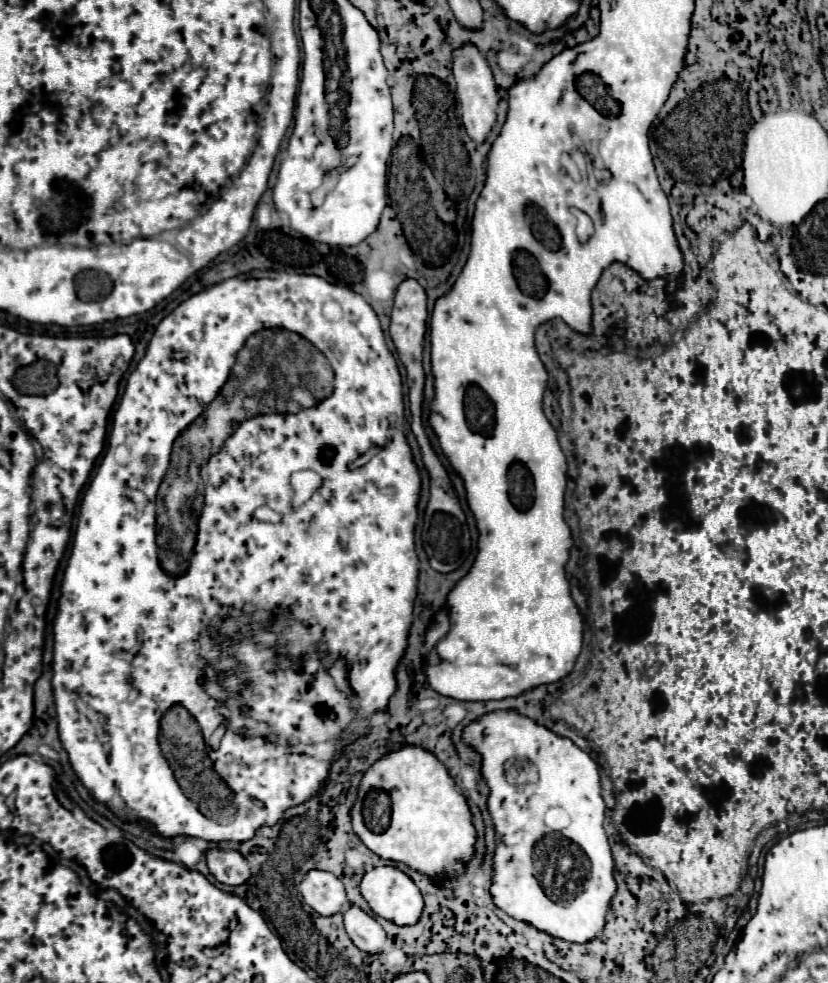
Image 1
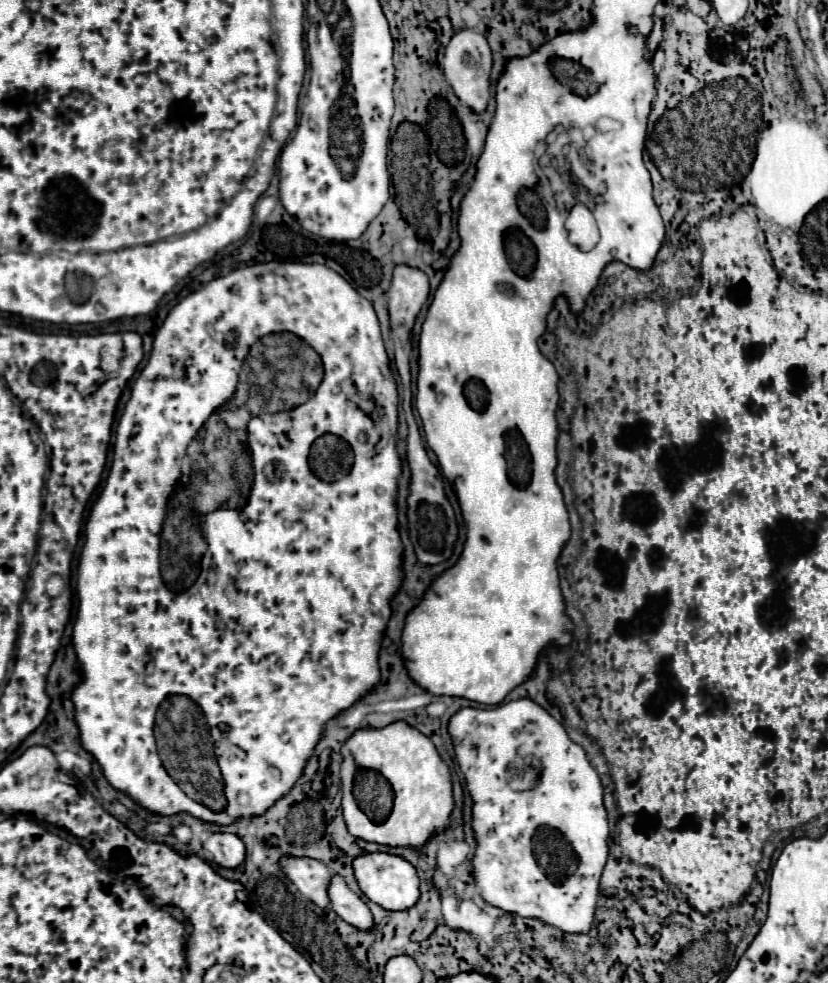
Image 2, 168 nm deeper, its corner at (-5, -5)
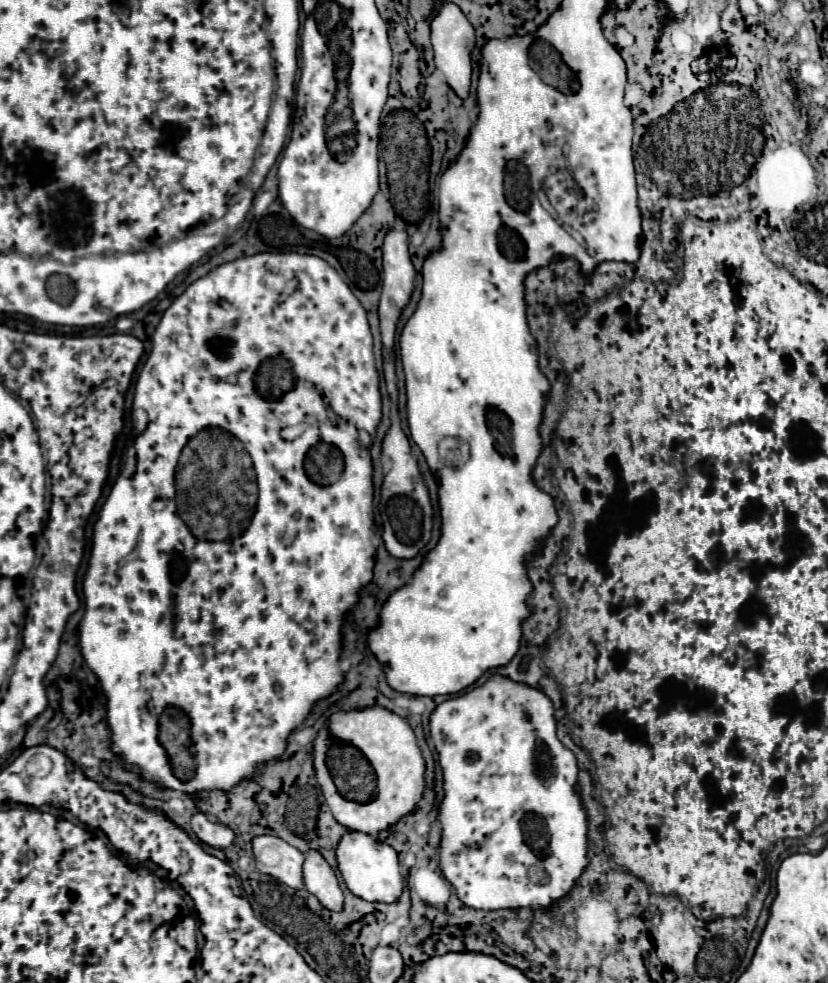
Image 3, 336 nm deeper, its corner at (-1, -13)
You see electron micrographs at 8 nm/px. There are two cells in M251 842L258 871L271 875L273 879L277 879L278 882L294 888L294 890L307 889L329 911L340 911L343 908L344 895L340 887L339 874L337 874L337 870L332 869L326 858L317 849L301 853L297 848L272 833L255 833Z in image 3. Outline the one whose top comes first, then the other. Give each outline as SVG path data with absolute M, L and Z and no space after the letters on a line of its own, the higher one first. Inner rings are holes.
M255 833L251 842L252 853L258 871L271 875L273 879L277 879L278 882L289 886L289 888L294 888L294 890L303 888L304 853L301 853L279 836L272 835L272 833Z
M317 849L304 853L302 874L303 888L314 894L325 909L340 911L343 908L339 874Z

